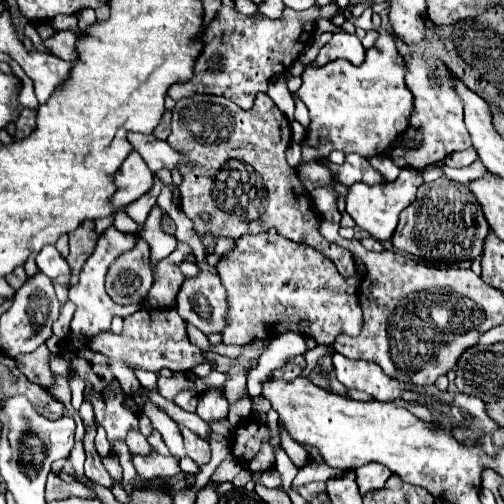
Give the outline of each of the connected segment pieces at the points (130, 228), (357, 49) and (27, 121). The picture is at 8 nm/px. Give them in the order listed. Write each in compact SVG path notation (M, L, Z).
M120 210L114 215L113 226L124 233L134 232L138 228L137 223L131 220L124 210Z
M335 32L329 44L325 44L317 56L317 60L311 66L323 66L331 60L347 58L353 64L361 64L365 60L365 48L361 46L361 40L355 34Z
M29 108L22 109L15 125L16 125L16 133L14 139L19 140L21 138L25 138L35 129L36 126L35 111Z

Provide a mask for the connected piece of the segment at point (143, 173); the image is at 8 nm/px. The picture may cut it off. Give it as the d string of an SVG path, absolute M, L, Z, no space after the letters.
M131 152L115 174L115 184L119 184L119 188L111 202L113 206L123 208L153 188L153 172L137 152Z

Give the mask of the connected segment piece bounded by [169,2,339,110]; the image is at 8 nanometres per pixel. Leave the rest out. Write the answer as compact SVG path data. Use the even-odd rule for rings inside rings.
M331 2L323 8L313 6L309 10L297 12L285 8L279 20L271 20L267 16L243 16L229 6L223 6L217 18L209 24L203 34L205 48L195 62L195 76L187 84L173 84L169 96L173 100L181 100L185 96L197 94L215 94L233 100L239 108L253 108L255 96L259 92L267 92L269 80L273 76L285 74L291 64L297 62L303 52L303 44L309 40L313 32L313 22L317 16L333 18L337 12L337 4Z

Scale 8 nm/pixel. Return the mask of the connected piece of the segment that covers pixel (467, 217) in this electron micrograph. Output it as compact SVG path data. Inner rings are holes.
M439 178L417 188L415 200L399 216L399 226L391 244L397 250L409 252L427 262L463 262L475 260L483 254L483 240L487 232L489 224L469 188L465 184Z

